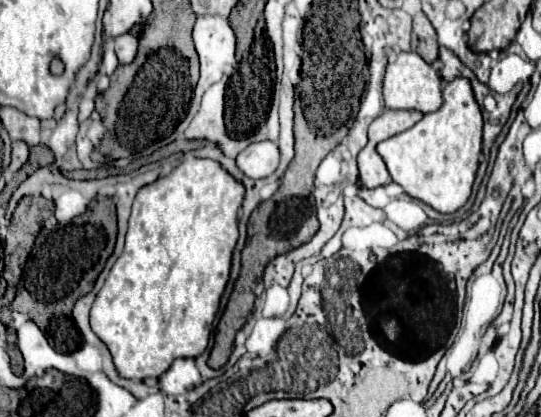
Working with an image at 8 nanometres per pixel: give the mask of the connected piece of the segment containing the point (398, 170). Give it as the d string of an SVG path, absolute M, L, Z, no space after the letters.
M455 78L453 82L443 86L443 98L445 98L443 106L437 112L425 114L421 118L421 122L417 122L413 128L383 140L377 146L377 152L383 156L393 182L401 184L409 196L429 204L437 212L449 214L449 212L459 210L471 196L471 188L473 188L475 174L477 174L477 168L479 168L483 116L481 116L481 108L477 104L477 100L473 96L471 82L467 78Z

